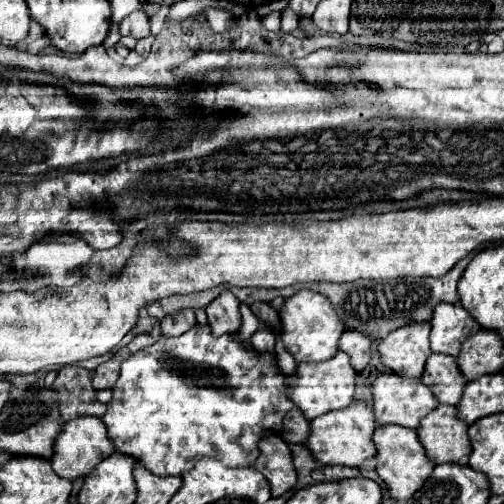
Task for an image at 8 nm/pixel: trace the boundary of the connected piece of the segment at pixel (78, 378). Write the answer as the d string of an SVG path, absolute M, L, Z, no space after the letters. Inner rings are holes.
M79 365L63 367L57 373L53 389L59 393L63 421L71 421L81 415L103 417L107 411L107 405L97 401L97 391L91 385L91 371Z

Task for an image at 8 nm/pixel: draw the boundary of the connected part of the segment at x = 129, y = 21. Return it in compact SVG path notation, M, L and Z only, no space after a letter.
M141 11L127 15L121 23L119 23L119 33L121 37L133 37L133 39L141 39L141 37L149 37L149 17Z

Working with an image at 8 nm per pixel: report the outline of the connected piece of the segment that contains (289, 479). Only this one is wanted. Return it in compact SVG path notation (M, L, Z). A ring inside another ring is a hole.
M271 435L261 441L259 451L261 455L253 467L261 469L261 473L269 477L273 497L281 497L285 491L291 491L297 485L297 471L287 443L279 435Z

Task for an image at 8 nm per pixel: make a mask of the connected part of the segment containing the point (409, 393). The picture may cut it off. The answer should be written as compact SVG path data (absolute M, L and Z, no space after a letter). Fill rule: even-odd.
M381 373L373 383L373 405L375 419L379 425L395 423L403 427L417 427L423 417L427 417L437 405L437 397L421 379L405 379L397 373Z

